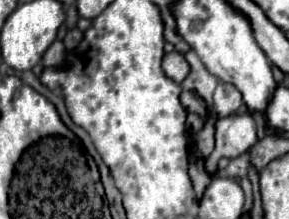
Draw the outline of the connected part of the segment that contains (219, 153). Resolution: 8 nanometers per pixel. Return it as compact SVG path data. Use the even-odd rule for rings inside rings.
M251 113L245 115L229 115L219 117L215 121L215 151L205 159L205 171L209 176L214 175L214 165L221 157L239 157L255 145L255 129Z

